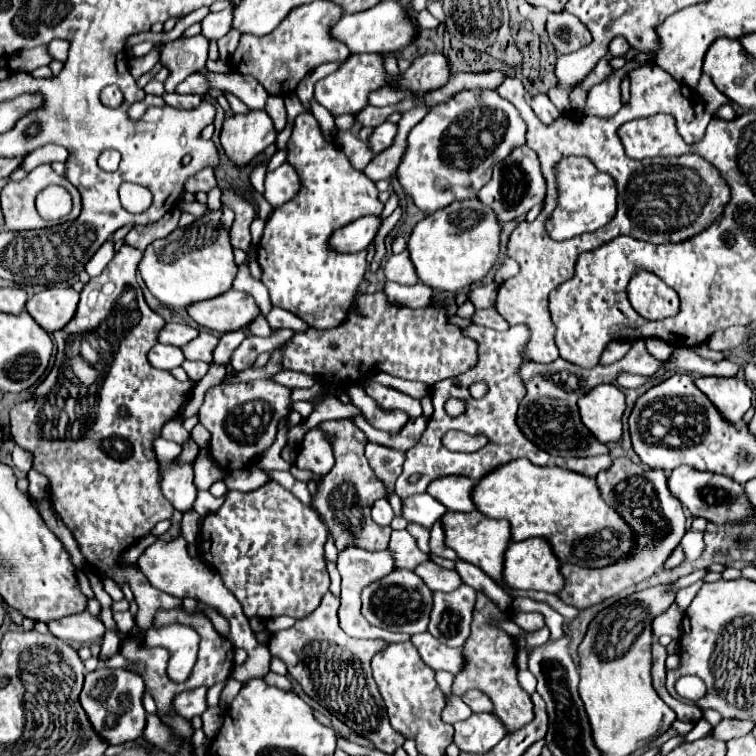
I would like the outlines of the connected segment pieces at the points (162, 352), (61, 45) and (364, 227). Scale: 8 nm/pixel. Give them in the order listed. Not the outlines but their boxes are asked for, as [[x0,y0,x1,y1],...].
[[147,344,185,370],[49,40,69,62],[329,216,381,254]]

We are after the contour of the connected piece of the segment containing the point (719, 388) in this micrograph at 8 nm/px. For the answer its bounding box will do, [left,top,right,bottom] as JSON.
[695,376,753,424]

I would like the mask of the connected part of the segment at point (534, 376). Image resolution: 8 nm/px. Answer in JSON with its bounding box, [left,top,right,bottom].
[517,340,665,458]

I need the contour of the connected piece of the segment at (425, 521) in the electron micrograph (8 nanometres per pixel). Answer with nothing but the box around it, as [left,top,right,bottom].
[401,494,447,528]

